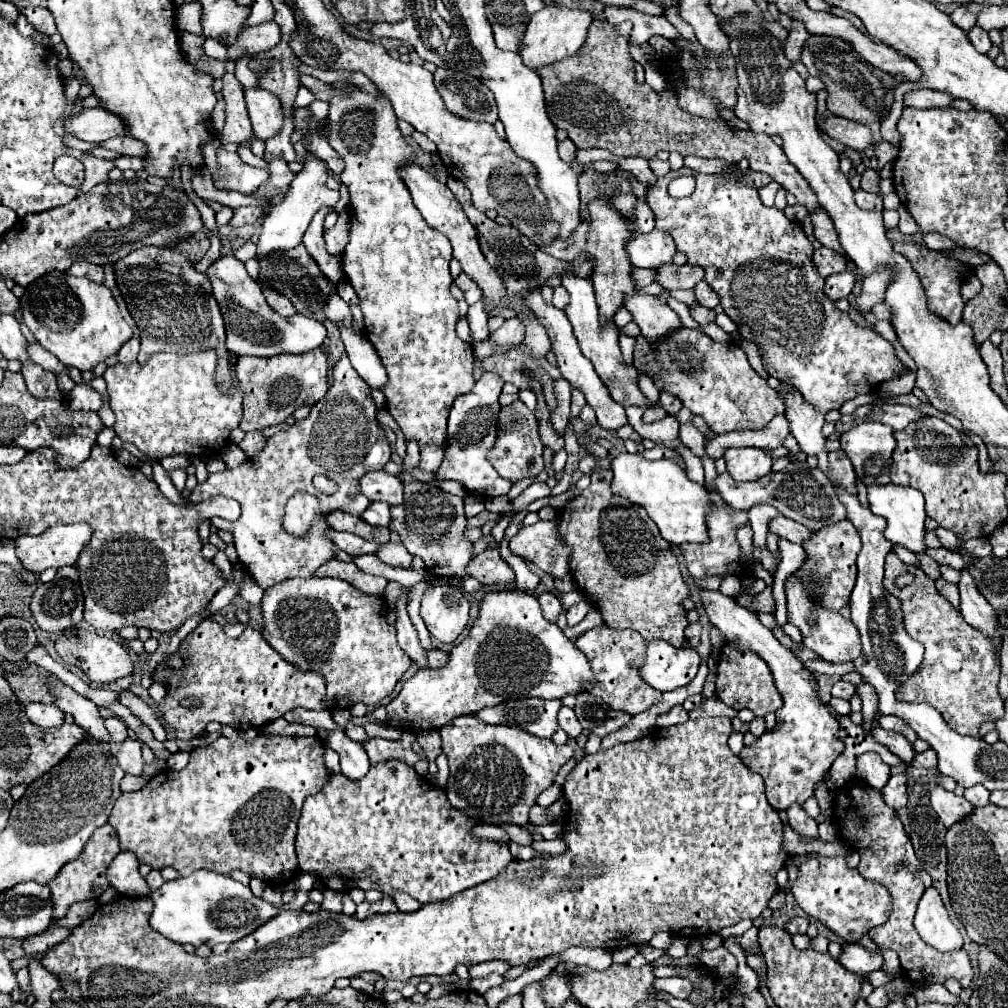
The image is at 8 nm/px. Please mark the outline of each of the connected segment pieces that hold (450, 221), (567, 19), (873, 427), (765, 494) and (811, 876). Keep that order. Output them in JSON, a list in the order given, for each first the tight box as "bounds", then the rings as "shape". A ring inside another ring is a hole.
[{"bounds":[401,164,505,304],"shape":[[[409,164],[407,168],[403,168],[403,170],[401,170],[401,178],[405,180],[405,184],[407,184],[407,188],[409,188],[411,196],[413,196],[413,202],[415,202],[415,206],[419,208],[421,216],[425,218],[425,222],[427,222],[431,228],[443,232],[443,234],[449,238],[449,242],[451,242],[451,246],[453,246],[453,256],[461,262],[463,272],[469,274],[469,276],[479,284],[479,288],[483,290],[483,298],[493,300],[495,304],[503,304],[503,294],[505,294],[503,282],[499,280],[499,274],[487,264],[485,256],[481,254],[479,244],[477,244],[477,232],[475,232],[475,228],[471,226],[471,222],[467,220],[467,216],[465,216],[465,212],[463,212],[463,206],[455,200],[455,196],[451,194],[451,190],[449,190],[445,184],[437,182],[433,174],[425,172],[425,170],[419,168],[417,164]]]},{"bounds":[519,4,593,70],"shape":[[[559,4],[545,6],[541,12],[531,16],[527,32],[521,40],[519,56],[533,70],[541,68],[543,64],[553,64],[553,62],[559,62],[567,56],[573,56],[585,44],[587,30],[589,30],[591,22],[593,22],[593,14],[581,6],[577,6],[577,8],[565,8]]]},{"bounds":[841,422,895,484],"shape":[[[865,422],[841,434],[841,450],[853,462],[863,484],[889,484],[891,456],[895,450],[893,428],[879,422]]]},{"bounds":[713,460,845,530],"shape":[[[795,460],[787,468],[793,468],[793,470],[791,472],[785,470],[779,474],[771,472],[759,480],[753,480],[753,482],[737,482],[731,478],[729,472],[723,472],[715,478],[713,488],[733,508],[749,510],[755,504],[771,504],[783,516],[787,516],[795,522],[801,522],[811,530],[819,530],[823,526],[835,524],[845,518],[845,506],[839,504],[833,486],[829,484],[829,480],[823,476],[823,472],[819,468],[811,470],[805,462],[801,462],[801,470],[799,470],[799,464],[795,464]]]},{"bounds":[791,852,891,942],"shape":[[[811,852],[803,858],[805,860],[803,866],[799,866],[799,876],[791,882],[791,894],[809,916],[823,922],[845,942],[857,942],[873,926],[887,920],[891,910],[889,892],[877,882],[865,880],[855,868],[849,868],[845,856],[827,858]]]}]

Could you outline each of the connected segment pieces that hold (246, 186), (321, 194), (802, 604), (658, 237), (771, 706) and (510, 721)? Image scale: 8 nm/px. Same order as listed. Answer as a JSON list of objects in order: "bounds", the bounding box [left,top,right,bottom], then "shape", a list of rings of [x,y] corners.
[{"bounds":[213,152,271,194],"shape":[[[219,152],[217,166],[219,172],[223,172],[223,176],[213,178],[215,188],[219,190],[235,190],[235,192],[251,194],[271,178],[271,174],[265,168],[255,168],[251,164],[245,164],[237,156],[237,152]]]},{"bounds":[257,154,340,260],"shape":[[[307,154],[305,168],[291,182],[291,188],[289,188],[285,200],[281,204],[277,204],[277,206],[271,206],[267,216],[265,216],[265,220],[263,220],[263,230],[261,230],[261,236],[257,240],[257,258],[259,260],[267,258],[271,252],[291,250],[291,248],[299,246],[307,226],[311,224],[311,218],[315,216],[315,212],[321,206],[335,206],[337,204],[340,192],[325,188],[325,180],[327,180],[325,162],[315,158],[315,156],[311,156],[311,154]]]},{"bounds":[785,574,861,662],"shape":[[[791,574],[785,582],[785,594],[787,594],[787,618],[791,624],[795,624],[803,634],[803,644],[811,648],[819,658],[827,662],[849,662],[855,660],[861,652],[861,636],[855,628],[855,624],[841,616],[835,610],[823,608],[821,604],[813,602],[811,596],[807,596],[807,590],[803,588],[803,582],[797,574]]]},{"bounds":[625,228,677,270],"shape":[[[655,228],[649,234],[635,234],[625,244],[625,250],[633,266],[651,268],[651,270],[671,262],[673,254],[677,252],[673,238],[667,236],[667,232],[655,230]]]},{"bounds":[715,646,783,716],"shape":[[[725,646],[723,652],[721,652],[721,660],[719,660],[719,668],[717,668],[715,696],[719,700],[723,700],[727,706],[735,708],[735,710],[749,708],[755,716],[765,716],[769,712],[775,712],[783,704],[781,694],[775,688],[769,666],[763,660],[759,660],[757,654],[753,654],[753,652],[737,652],[731,646]]]},{"bounds":[475,698,561,738],"shape":[[[519,698],[507,700],[503,704],[483,708],[475,712],[475,718],[487,724],[503,724],[521,728],[539,738],[551,738],[557,730],[557,712],[561,700],[541,700],[541,698]]]}]

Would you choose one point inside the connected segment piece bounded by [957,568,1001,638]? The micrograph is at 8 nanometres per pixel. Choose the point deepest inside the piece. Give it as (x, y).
(975, 609)

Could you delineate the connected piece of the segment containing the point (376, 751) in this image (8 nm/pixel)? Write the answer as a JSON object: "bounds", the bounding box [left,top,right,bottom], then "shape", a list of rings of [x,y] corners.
{"bounds":[365,732,419,764],"shape":[[[403,732],[403,738],[399,742],[383,740],[383,738],[369,738],[365,742],[365,752],[369,754],[371,764],[381,764],[387,760],[405,760],[407,764],[415,764],[419,756],[411,752],[411,742],[415,740],[413,732]]]}

